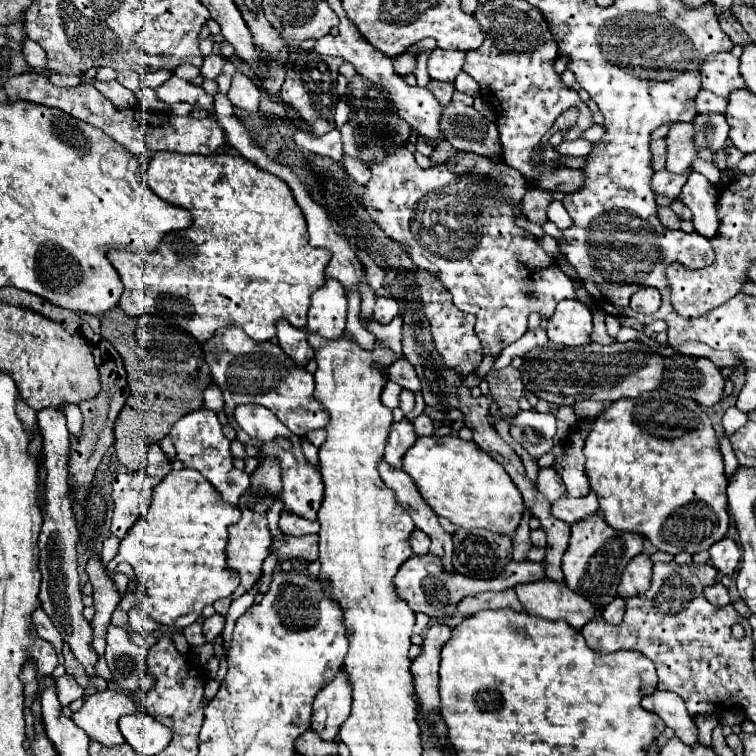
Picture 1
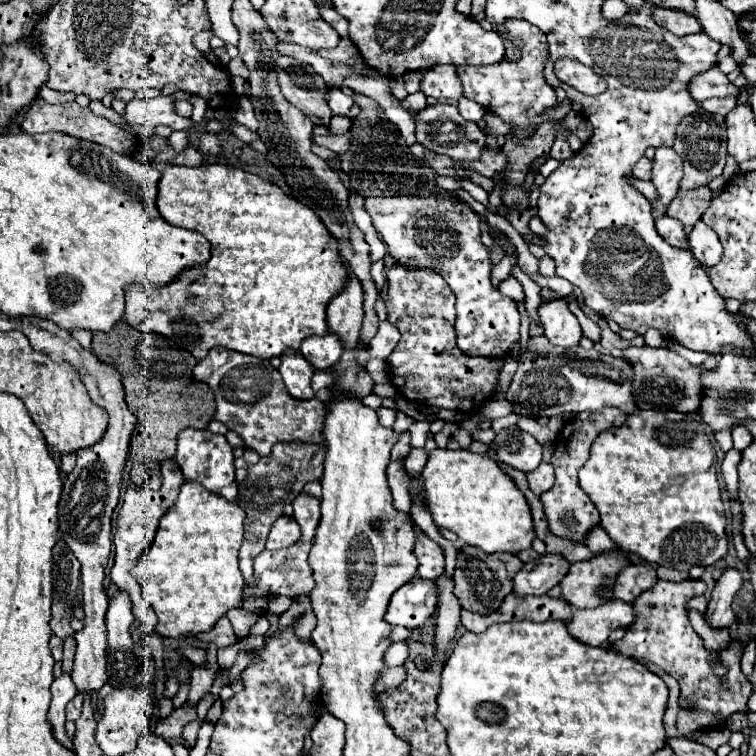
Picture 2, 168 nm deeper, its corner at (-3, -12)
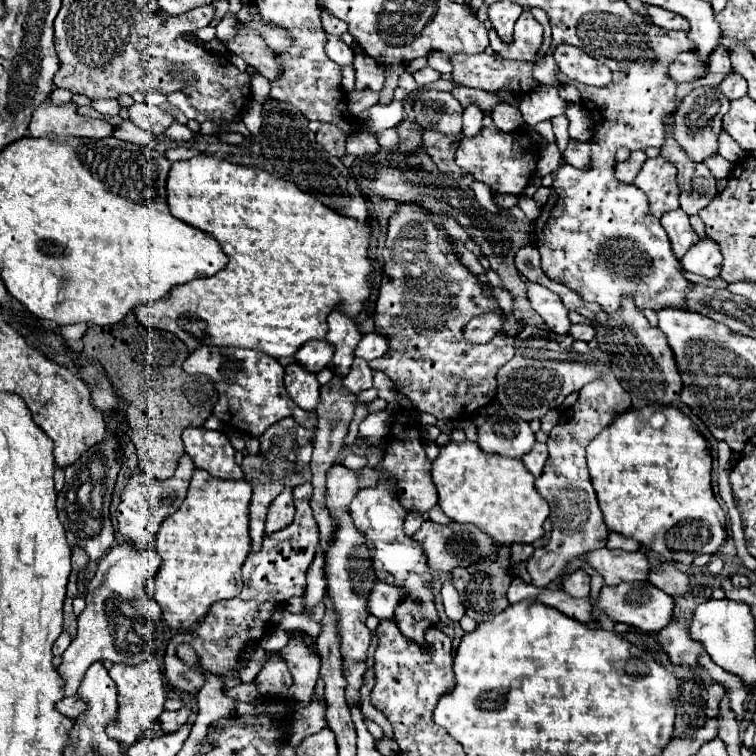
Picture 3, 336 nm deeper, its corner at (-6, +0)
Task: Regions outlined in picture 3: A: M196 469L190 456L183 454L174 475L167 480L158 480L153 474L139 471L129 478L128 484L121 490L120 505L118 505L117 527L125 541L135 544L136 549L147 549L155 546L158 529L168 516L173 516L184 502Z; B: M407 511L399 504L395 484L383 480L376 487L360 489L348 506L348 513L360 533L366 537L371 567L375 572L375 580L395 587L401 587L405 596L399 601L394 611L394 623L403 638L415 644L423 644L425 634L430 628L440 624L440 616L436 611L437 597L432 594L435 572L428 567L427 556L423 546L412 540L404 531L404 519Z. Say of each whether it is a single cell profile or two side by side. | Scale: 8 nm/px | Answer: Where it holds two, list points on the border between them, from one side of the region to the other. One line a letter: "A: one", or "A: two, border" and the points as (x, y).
A: one
B: one

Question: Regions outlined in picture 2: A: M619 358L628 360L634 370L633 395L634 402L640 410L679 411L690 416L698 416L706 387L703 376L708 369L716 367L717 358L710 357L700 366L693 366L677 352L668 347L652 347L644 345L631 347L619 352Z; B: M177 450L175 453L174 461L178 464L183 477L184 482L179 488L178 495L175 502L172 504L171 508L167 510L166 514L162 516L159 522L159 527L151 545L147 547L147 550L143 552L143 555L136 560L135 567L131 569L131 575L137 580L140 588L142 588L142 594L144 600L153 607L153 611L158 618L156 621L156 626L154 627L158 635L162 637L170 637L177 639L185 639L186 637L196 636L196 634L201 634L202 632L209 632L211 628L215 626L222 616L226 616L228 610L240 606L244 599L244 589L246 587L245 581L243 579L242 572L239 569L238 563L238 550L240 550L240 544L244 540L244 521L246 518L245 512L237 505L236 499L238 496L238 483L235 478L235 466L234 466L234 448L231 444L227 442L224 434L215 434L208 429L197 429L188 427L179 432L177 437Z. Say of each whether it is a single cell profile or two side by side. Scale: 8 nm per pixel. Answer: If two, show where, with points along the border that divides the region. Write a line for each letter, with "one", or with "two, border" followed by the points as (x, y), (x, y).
A: one
B: two, border (184, 481), (196, 481), (209, 491), (235, 503)

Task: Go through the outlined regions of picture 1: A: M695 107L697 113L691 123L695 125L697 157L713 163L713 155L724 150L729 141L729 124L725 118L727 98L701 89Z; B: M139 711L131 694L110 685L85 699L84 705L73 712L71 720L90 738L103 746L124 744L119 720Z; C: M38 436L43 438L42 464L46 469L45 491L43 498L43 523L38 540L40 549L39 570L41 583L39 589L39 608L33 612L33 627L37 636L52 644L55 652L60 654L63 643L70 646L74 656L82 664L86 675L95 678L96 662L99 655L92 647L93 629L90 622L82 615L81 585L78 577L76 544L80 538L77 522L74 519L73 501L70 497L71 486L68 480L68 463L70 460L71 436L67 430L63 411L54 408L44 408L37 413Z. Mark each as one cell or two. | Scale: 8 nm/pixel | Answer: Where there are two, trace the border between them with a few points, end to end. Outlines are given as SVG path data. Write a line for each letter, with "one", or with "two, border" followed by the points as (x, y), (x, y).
A: two, border (697, 113), (702, 111), (719, 111), (724, 113)
B: one
C: two, border (39, 607), (58, 630), (64, 642)

